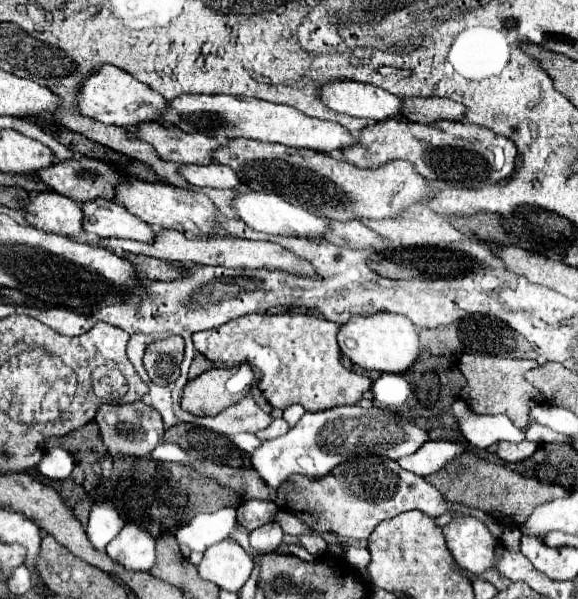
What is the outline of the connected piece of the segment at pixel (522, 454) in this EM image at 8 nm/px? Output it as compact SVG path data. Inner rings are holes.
M499 441L497 443L497 457L507 461L507 463L517 463L527 457L531 457L537 449L537 443L531 441L521 441L521 443L509 443L509 441Z

